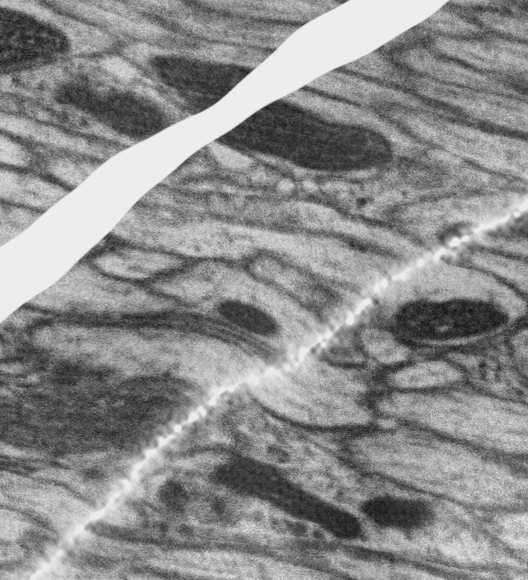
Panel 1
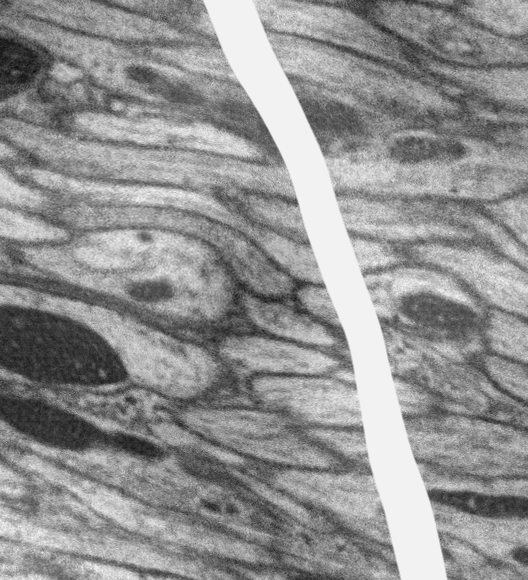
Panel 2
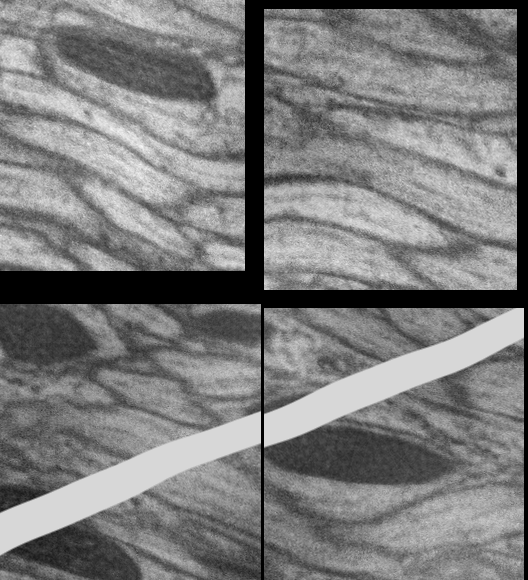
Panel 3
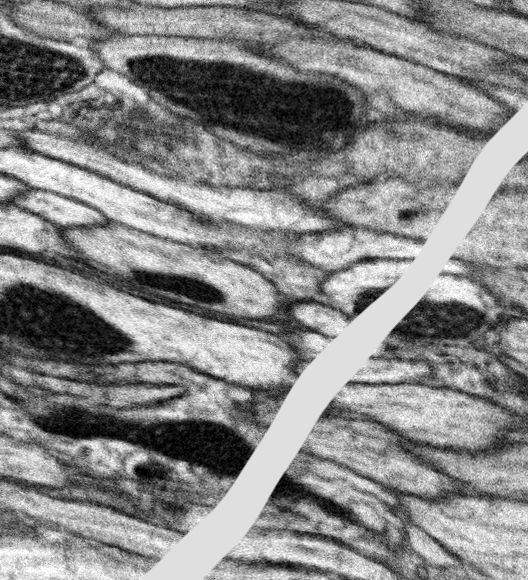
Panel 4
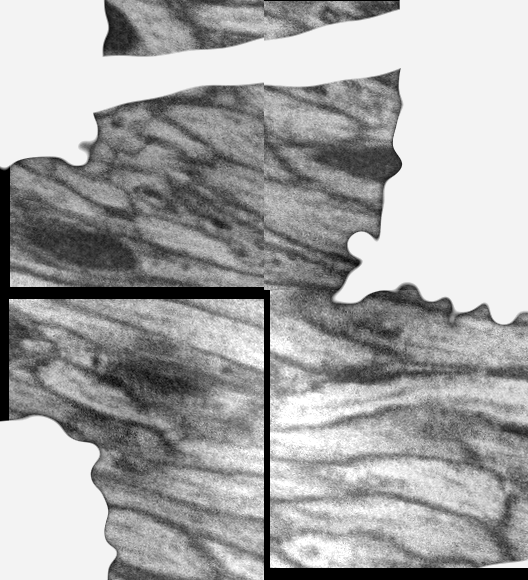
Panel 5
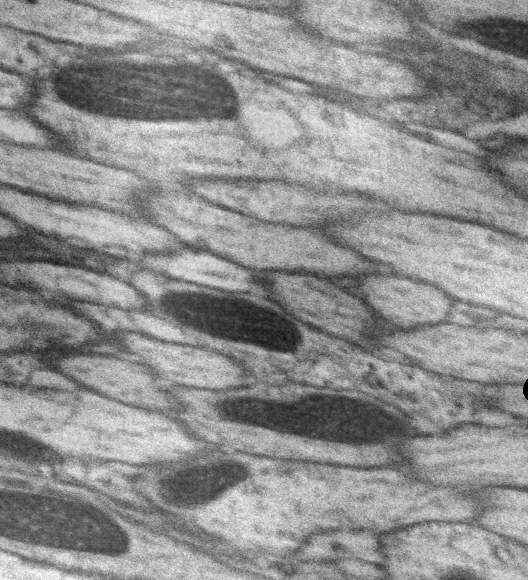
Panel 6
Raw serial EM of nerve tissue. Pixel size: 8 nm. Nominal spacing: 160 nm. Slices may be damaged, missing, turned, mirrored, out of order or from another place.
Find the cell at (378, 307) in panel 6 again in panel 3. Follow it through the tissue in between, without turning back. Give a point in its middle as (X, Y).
(430, 323)

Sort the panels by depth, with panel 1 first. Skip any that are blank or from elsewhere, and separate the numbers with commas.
1, 4, 2, 5, 3, 6

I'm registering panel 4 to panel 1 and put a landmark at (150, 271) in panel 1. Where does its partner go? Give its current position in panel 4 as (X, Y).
(107, 237)

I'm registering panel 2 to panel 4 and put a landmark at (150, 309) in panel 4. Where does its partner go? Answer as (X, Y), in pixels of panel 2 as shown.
(134, 332)

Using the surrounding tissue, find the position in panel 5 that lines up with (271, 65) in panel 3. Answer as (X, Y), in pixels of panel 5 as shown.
(297, 331)

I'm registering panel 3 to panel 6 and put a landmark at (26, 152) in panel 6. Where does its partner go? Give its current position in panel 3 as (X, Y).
(4, 106)

